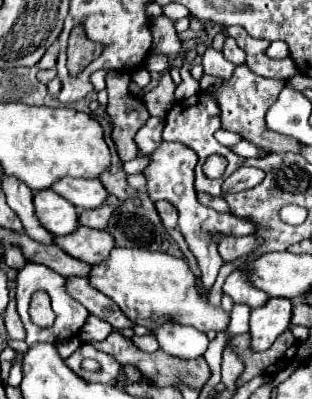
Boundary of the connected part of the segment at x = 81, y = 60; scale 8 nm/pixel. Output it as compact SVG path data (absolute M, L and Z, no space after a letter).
M77 25L69 37L69 49L67 49L67 69L69 75L79 75L93 59L97 59L103 51L103 43L91 41L84 33L83 26Z

